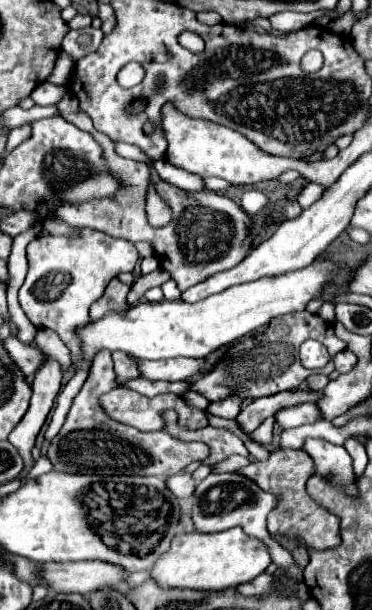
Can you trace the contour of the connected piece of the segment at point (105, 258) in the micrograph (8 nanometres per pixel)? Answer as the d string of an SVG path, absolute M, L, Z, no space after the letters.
M79 229L79 237L37 236L27 247L29 273L19 289L19 303L31 323L55 331L71 351L73 369L83 363L81 339L77 331L91 323L89 307L105 293L107 283L123 273L133 271L139 253L133 243L95 229Z

